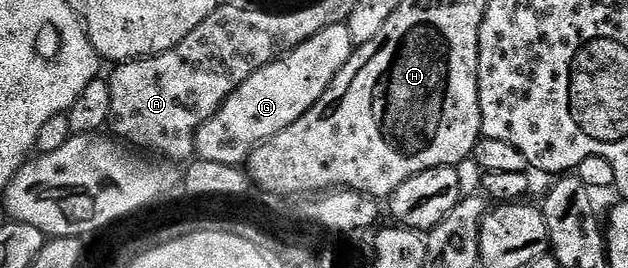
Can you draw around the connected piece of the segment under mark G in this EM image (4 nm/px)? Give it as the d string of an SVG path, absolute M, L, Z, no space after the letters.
M339 23L330 25L330 29L322 29L322 33L314 33L310 41L302 41L302 45L281 59L258 69L258 73L242 81L242 85L226 97L218 113L198 129L196 155L206 161L218 161L218 165L240 167L259 143L265 143L270 137L282 133L282 129L294 125L298 117L319 101L346 61L350 61L353 50L347 23Z

